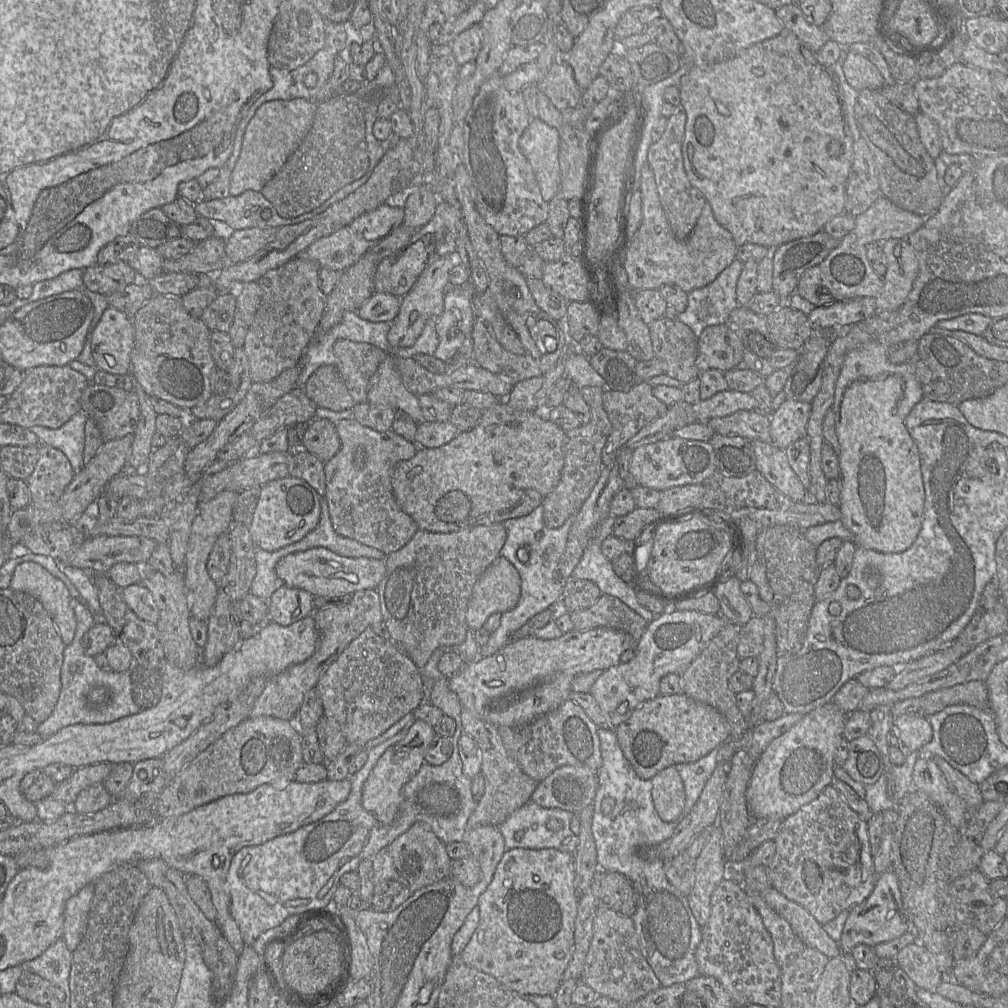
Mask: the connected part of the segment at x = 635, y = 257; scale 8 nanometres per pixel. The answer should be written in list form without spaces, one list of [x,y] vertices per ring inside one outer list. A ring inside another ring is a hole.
[[[649,163],[641,170],[639,190],[642,198],[642,223],[634,238],[629,240],[623,259],[629,286],[634,291],[675,285],[689,293],[713,282],[736,259],[738,247],[734,238],[716,221],[708,202],[690,236],[679,240],[661,205],[654,172]]]

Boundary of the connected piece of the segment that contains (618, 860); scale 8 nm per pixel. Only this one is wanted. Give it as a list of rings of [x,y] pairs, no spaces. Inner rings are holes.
[[[598,727],[597,732],[600,739],[602,766],[598,771],[599,787],[593,801],[592,832],[597,851],[598,871],[621,873],[633,883],[638,892],[638,906],[631,918],[643,955],[663,987],[685,983],[700,975],[696,952],[702,939],[702,927],[697,922],[687,897],[669,882],[664,861],[646,860],[639,855],[641,847],[656,845],[670,838],[679,820],[665,822],[659,817],[652,799],[651,779],[645,780],[636,774],[623,754],[615,731]]]

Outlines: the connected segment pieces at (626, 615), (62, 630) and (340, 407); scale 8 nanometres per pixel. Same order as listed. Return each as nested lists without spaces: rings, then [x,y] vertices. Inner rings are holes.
[[[602,594],[595,604],[587,609],[570,613],[575,631],[583,631],[598,627],[608,627],[630,634],[636,641],[642,636],[648,622],[617,597]]]
[[[35,562],[18,565],[10,588],[23,591],[39,600],[52,618],[65,646],[74,639],[77,621],[71,605],[72,597],[65,584]]]
[[[332,364],[315,370],[303,391],[317,407],[335,412],[352,410],[356,404],[338,369]]]

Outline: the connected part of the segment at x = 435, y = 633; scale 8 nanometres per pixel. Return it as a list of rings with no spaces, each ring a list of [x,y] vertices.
[[[503,522],[447,533],[419,529],[402,548],[386,556],[386,572],[376,588],[383,621],[390,633],[390,640],[402,649],[420,670],[426,666],[436,649],[454,647],[465,640],[468,631],[466,610],[473,586],[499,556],[506,538],[507,531]]]

